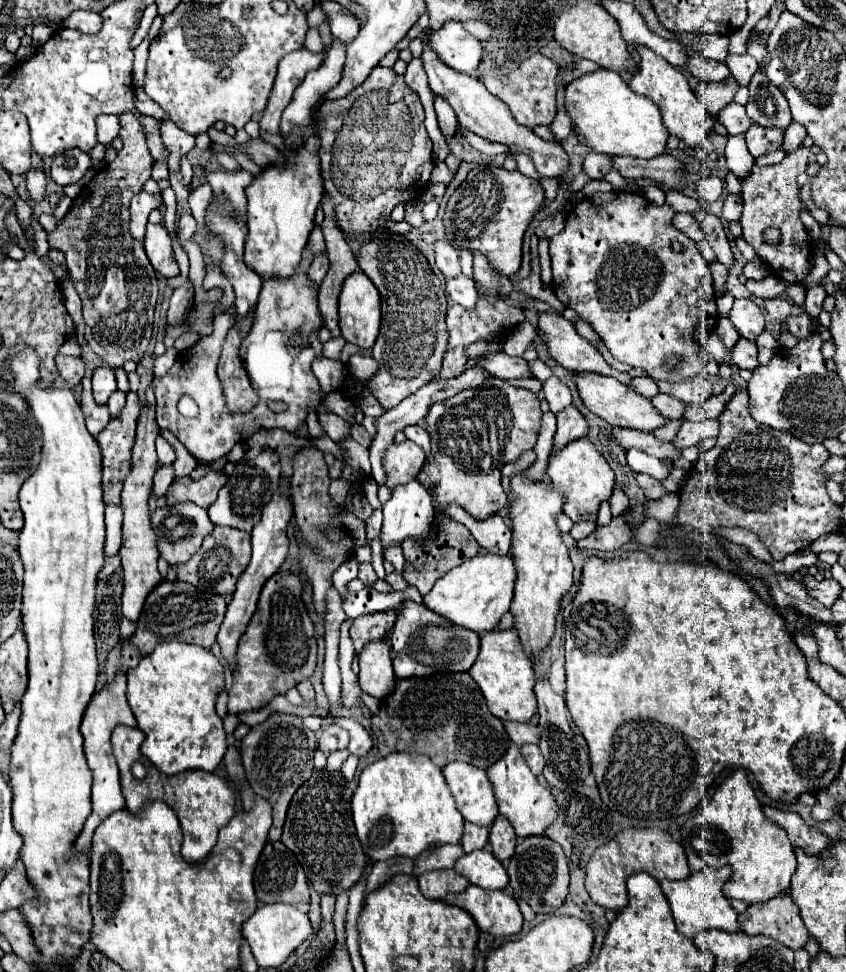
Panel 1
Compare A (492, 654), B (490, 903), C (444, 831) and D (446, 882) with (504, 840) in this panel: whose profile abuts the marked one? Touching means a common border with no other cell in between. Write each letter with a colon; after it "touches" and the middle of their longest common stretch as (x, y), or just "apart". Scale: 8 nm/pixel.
A: apart
B: apart
C: apart
D: apart

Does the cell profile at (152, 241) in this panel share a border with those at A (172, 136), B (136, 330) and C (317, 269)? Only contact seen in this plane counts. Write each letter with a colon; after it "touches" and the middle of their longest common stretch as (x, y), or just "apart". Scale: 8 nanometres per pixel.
A: apart
B: touches (149, 260)
C: apart

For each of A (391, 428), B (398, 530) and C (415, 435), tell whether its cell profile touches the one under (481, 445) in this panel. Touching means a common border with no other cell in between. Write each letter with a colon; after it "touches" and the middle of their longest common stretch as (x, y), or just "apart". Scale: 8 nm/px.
A: touches (452, 396)
B: touches (429, 491)
C: touches (430, 442)

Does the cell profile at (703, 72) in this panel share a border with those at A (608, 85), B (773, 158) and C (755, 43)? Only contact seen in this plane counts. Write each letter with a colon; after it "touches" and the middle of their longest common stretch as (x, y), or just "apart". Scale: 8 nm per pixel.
A: apart
B: apart
C: apart

